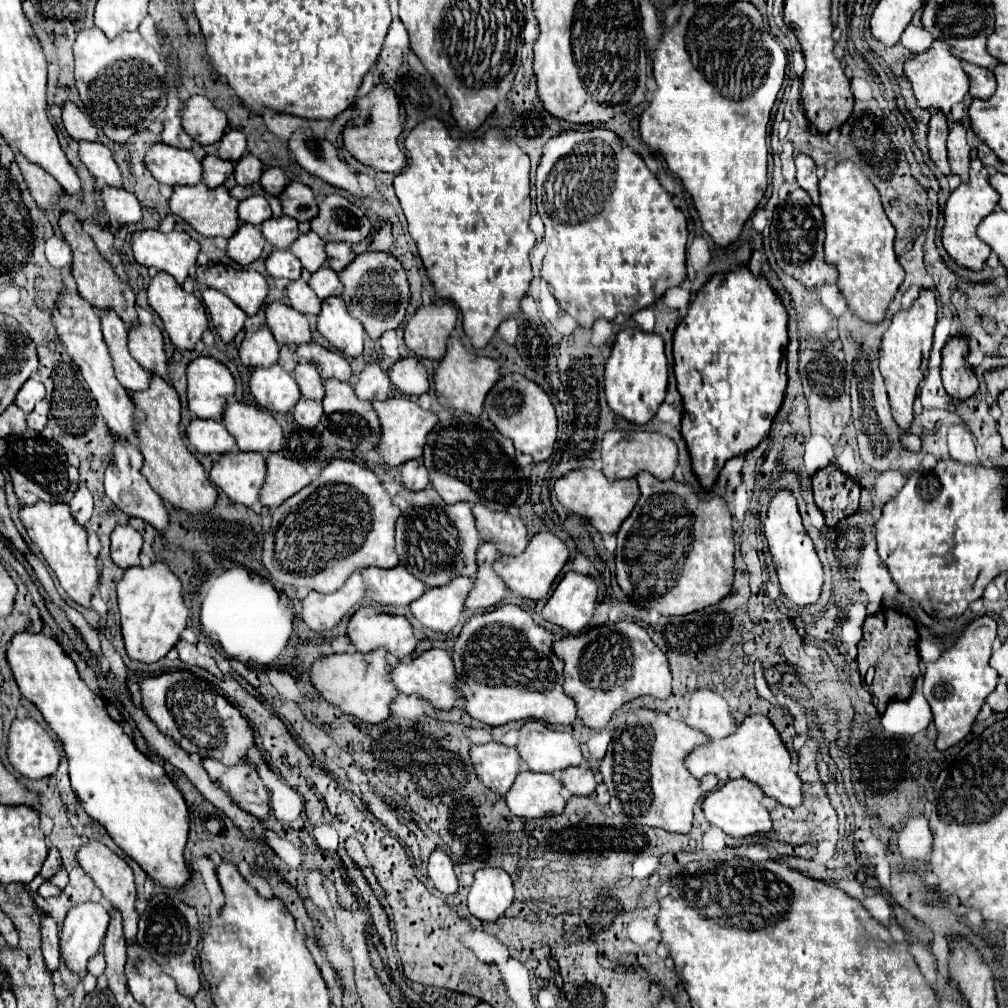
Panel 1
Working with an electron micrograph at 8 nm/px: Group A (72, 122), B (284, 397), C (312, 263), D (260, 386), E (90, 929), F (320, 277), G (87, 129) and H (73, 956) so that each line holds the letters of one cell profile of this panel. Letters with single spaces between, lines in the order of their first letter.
A G
B D
C
E H
F

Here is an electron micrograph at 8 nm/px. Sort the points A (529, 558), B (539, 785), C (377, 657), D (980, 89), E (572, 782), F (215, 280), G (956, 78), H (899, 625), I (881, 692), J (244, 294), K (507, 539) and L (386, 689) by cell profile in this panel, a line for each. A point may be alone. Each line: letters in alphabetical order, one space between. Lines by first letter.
A
B
C L
D
E
F J
G
H I
K

